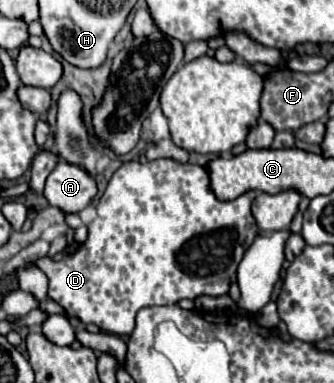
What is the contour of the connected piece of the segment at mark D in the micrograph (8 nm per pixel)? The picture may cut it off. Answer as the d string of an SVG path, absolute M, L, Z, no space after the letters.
M154 159L154 161L148 161L148 163L138 163L138 161L130 161L130 163L124 163L110 179L104 195L100 197L98 205L96 205L96 213L98 217L88 225L88 239L86 243L82 243L72 255L60 259L60 261L52 261L50 257L40 257L34 265L38 269L42 269L48 279L50 279L50 287L48 287L48 295L50 299L54 299L56 303L60 303L68 315L74 315L78 317L84 325L88 323L94 323L98 325L102 331L106 333L114 333L114 335L130 335L134 331L134 319L136 319L136 313L142 309L142 307L154 307L154 305L176 305L180 299L196 299L196 297L202 297L202 295L210 295L210 297L222 297L222 295L228 295L230 291L230 285L236 281L236 269L238 269L238 263L242 261L246 249L250 247L250 241L254 241L254 237L258 235L258 225L254 221L254 215L250 211L252 207L252 201L254 201L256 193L254 191L248 191L244 195L240 195L238 199L234 201L218 201L214 197L214 193L210 191L210 183L208 183L208 173L204 167L200 165L190 165L190 163L178 163L178 161L172 161L172 159Z

